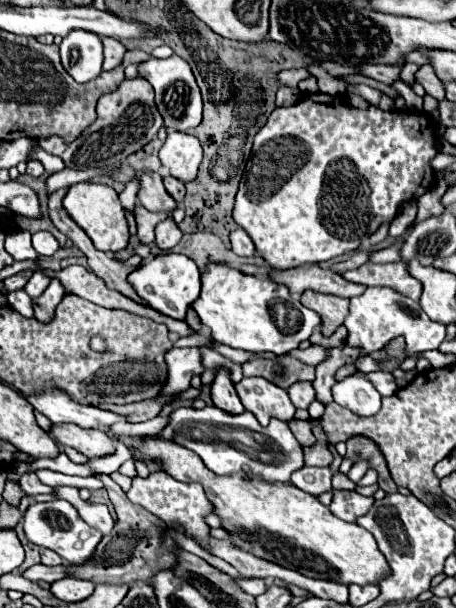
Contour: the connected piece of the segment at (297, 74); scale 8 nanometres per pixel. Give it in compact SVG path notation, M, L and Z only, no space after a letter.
M299 68L299 70L283 70L279 72L279 80L283 86L297 86L299 80L303 78L309 78L311 74L305 70L305 68Z

